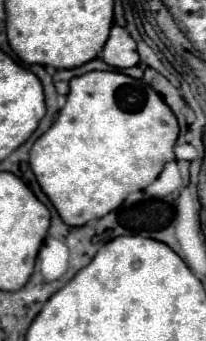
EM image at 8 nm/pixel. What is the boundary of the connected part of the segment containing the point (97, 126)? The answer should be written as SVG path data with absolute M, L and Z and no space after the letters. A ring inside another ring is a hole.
M89 71L89 73L85 73L85 75L81 75L81 77L73 77L73 79L69 81L67 103L65 103L65 107L59 111L59 117L57 117L57 121L49 127L49 131L43 133L43 135L35 141L35 145L33 145L33 149L31 149L31 161L29 161L29 165L31 165L33 173L35 173L35 177L37 177L39 185L41 185L41 189L45 191L45 195L51 199L51 203L53 203L55 209L57 209L57 213L61 215L61 219L63 219L67 225L79 227L79 225L85 225L85 223L91 221L91 219L103 217L103 215L107 215L109 211L117 209L117 207L125 201L125 197L127 197L131 191L141 191L141 189L145 189L149 183L153 183L153 181L157 179L157 175L161 173L163 165L165 165L167 161L173 161L173 159L175 159L175 155L173 155L173 145L175 145L175 141L177 141L177 135L179 135L179 123L177 123L173 111L167 107L167 103L161 99L161 95L159 95L151 85L147 85L147 83L141 81L141 79L133 79L133 77L129 77L129 75L121 73L121 71Z

